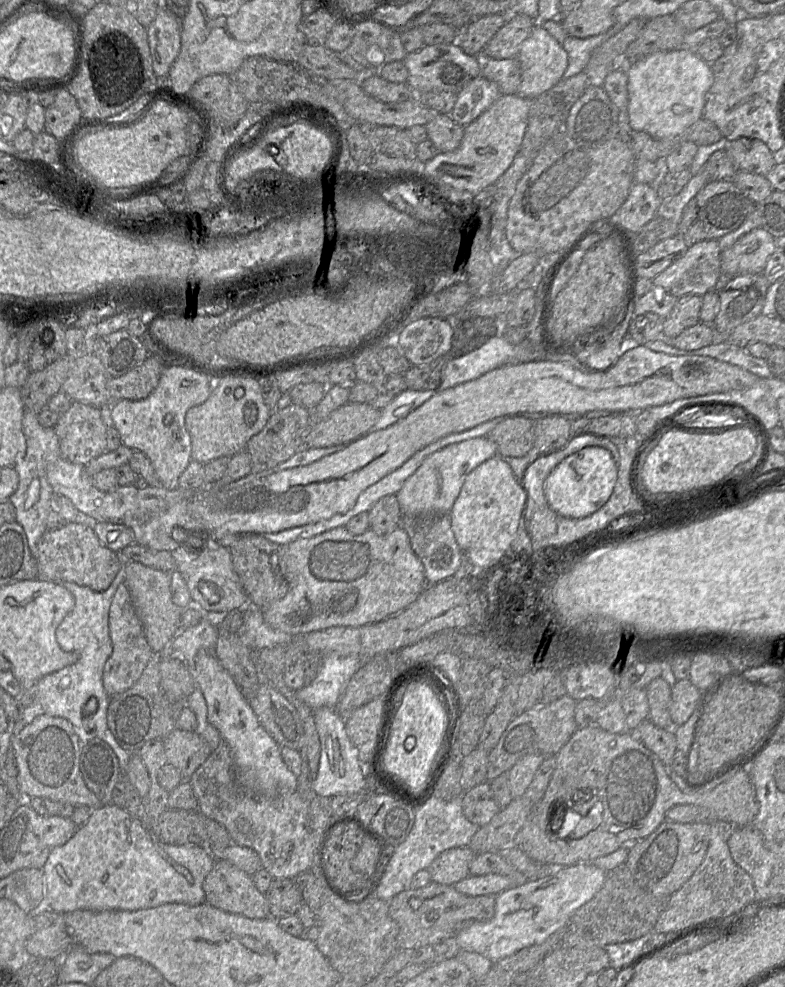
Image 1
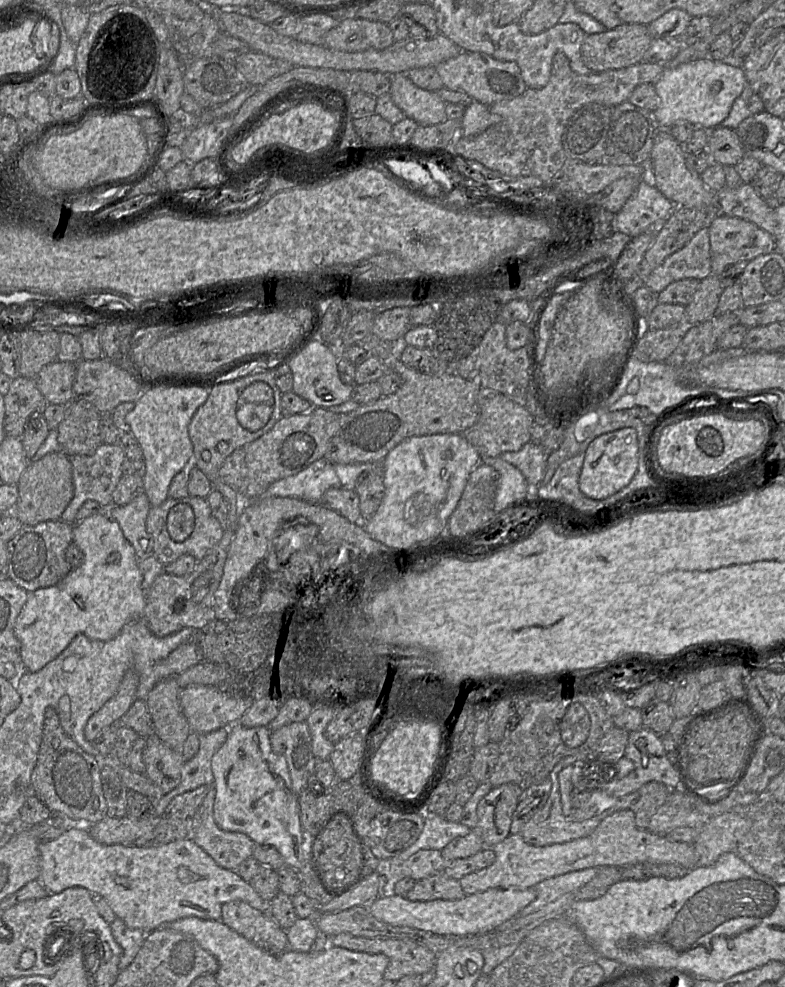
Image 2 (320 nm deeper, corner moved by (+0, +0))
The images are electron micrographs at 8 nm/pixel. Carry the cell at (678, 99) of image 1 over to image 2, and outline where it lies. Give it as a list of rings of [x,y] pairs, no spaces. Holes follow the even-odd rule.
[[[707,56],[675,68],[666,68],[654,83],[659,96],[654,118],[661,129],[670,129],[677,121],[686,120],[696,127],[713,130],[728,117],[746,84],[744,69],[735,61],[716,61]]]

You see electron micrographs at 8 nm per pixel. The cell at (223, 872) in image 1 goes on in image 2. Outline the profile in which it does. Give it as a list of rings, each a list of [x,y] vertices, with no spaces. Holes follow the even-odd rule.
[[[231,901],[223,904],[221,921],[268,952],[277,954],[290,949],[286,930],[268,913],[262,913],[246,902]]]

